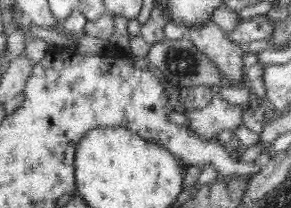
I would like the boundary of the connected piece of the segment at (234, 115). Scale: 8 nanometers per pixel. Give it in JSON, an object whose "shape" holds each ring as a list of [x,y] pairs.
{"shape":[[[165,85],[168,95],[168,104],[179,113],[189,116],[186,128],[207,141],[217,141],[219,133],[227,129],[234,129],[243,125],[244,106],[227,102],[227,100],[215,96],[204,108],[188,110],[182,108],[179,102],[178,90],[170,85]]]}

